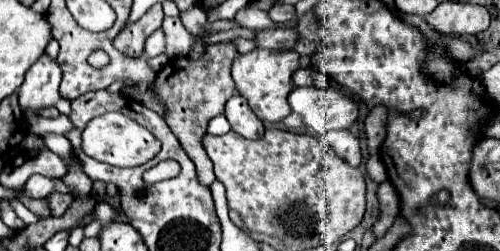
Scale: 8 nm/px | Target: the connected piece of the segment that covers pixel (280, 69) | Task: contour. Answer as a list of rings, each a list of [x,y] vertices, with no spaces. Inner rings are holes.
[[[253,49],[245,55],[237,55],[231,67],[231,77],[235,81],[237,91],[249,101],[249,107],[257,113],[261,121],[279,123],[283,117],[291,113],[287,103],[287,95],[295,87],[291,75],[299,69],[299,55],[291,51],[269,51],[269,49]]]

